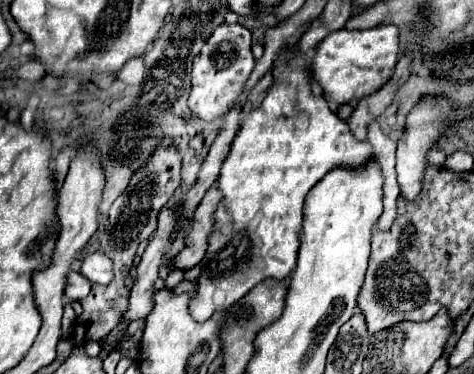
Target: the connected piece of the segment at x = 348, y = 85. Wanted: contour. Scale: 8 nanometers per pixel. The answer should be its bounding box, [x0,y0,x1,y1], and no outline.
[313,24,399,104]

